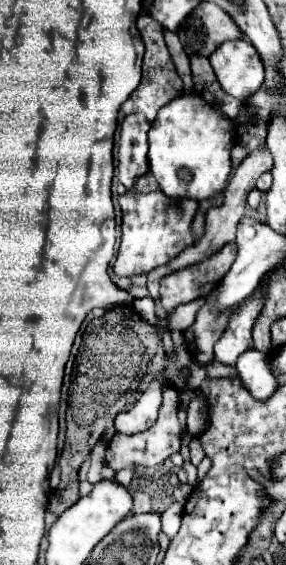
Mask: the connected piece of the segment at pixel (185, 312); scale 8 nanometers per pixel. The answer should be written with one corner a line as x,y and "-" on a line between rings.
196,298
196,300
192,300
192,302
186,302
186,304
178,306
172,314
168,314
164,320
160,318
158,324
164,322
164,326
166,326
168,330
180,330
180,332
184,332
188,326
192,326
194,314
200,310
202,302
204,302
204,298

